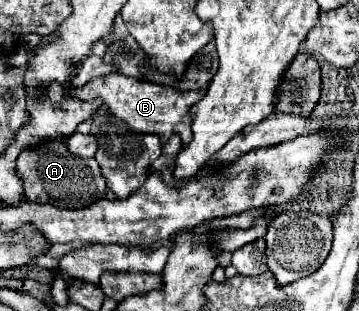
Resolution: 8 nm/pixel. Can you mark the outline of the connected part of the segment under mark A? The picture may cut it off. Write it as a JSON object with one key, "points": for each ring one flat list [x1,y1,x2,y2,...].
{"points":[[55,140,51,144,43,144,37,150,29,150,19,156,19,174,25,180,25,200,53,204,59,208,85,208,93,202,101,200,107,192,105,178,101,176,95,158,75,158,69,154,65,140]]}

